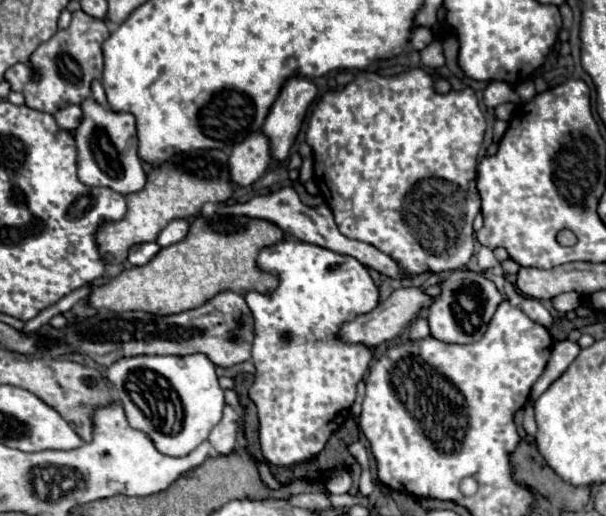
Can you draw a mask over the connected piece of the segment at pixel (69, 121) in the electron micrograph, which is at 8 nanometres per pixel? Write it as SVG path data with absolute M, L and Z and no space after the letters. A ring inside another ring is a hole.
M71 105L71 107L65 107L63 111L57 111L55 119L57 119L57 123L59 123L61 129L75 131L79 127L81 119L83 119L83 111L81 111L79 105Z

